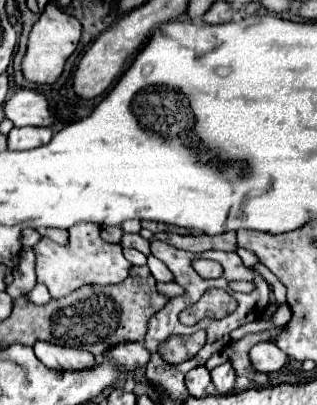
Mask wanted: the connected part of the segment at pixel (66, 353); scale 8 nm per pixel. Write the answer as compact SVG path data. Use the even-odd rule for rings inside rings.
M37 341L33 345L37 359L47 365L49 369L57 371L75 371L75 369L87 369L95 365L95 357L89 351L73 349L73 347L59 347L51 345L47 341Z

